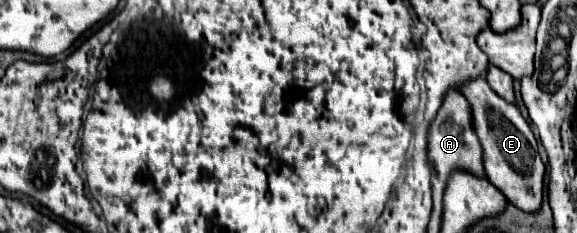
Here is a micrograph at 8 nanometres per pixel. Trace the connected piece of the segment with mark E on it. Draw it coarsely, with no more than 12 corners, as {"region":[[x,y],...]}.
{"region":[[482,77],[458,85],[490,183],[538,211],[544,163],[518,107]]}

